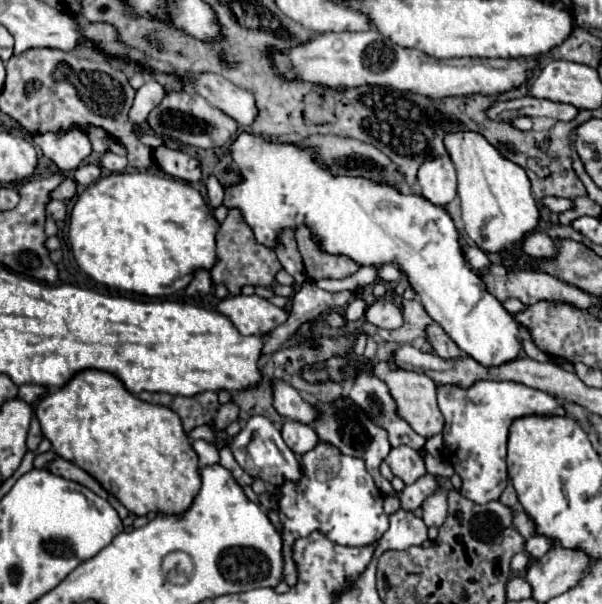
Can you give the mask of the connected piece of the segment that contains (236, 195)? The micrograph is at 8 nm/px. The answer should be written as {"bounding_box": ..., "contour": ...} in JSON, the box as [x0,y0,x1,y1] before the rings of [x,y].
{"bounding_box":[224,134,522,366],"contour":[[[240,134],[230,146],[232,164],[240,168],[242,184],[224,188],[224,204],[228,208],[238,208],[244,214],[244,220],[252,226],[254,236],[260,244],[274,248],[278,230],[290,226],[296,228],[306,224],[312,234],[322,240],[322,248],[330,254],[344,254],[352,258],[360,266],[382,266],[388,262],[400,264],[400,270],[408,276],[412,288],[416,290],[422,306],[430,314],[430,318],[444,328],[444,332],[458,344],[458,348],[478,360],[482,366],[502,366],[510,360],[516,360],[522,352],[520,326],[514,316],[510,316],[502,304],[486,290],[482,278],[478,278],[472,268],[464,262],[464,254],[460,248],[460,234],[454,226],[448,212],[440,206],[430,204],[422,196],[404,196],[388,186],[374,184],[366,178],[338,178],[328,170],[320,168],[314,160],[312,148],[296,148],[294,144],[274,144],[262,140],[262,136]]]}

